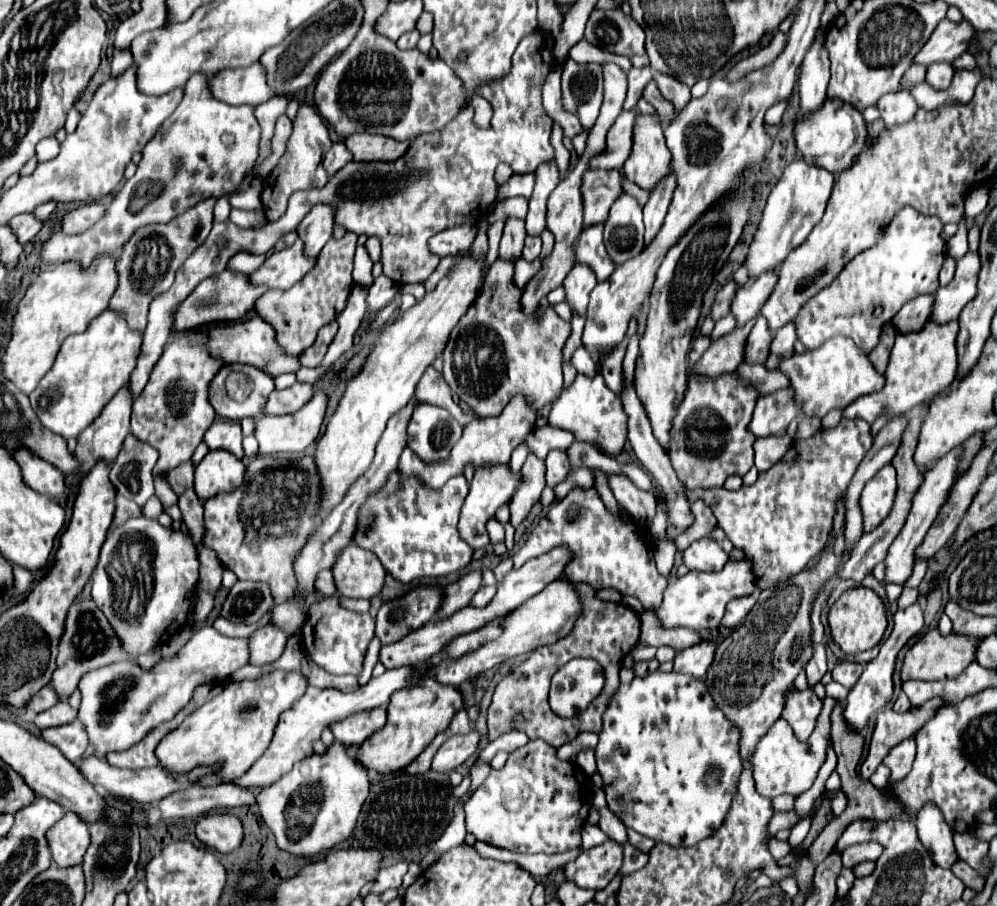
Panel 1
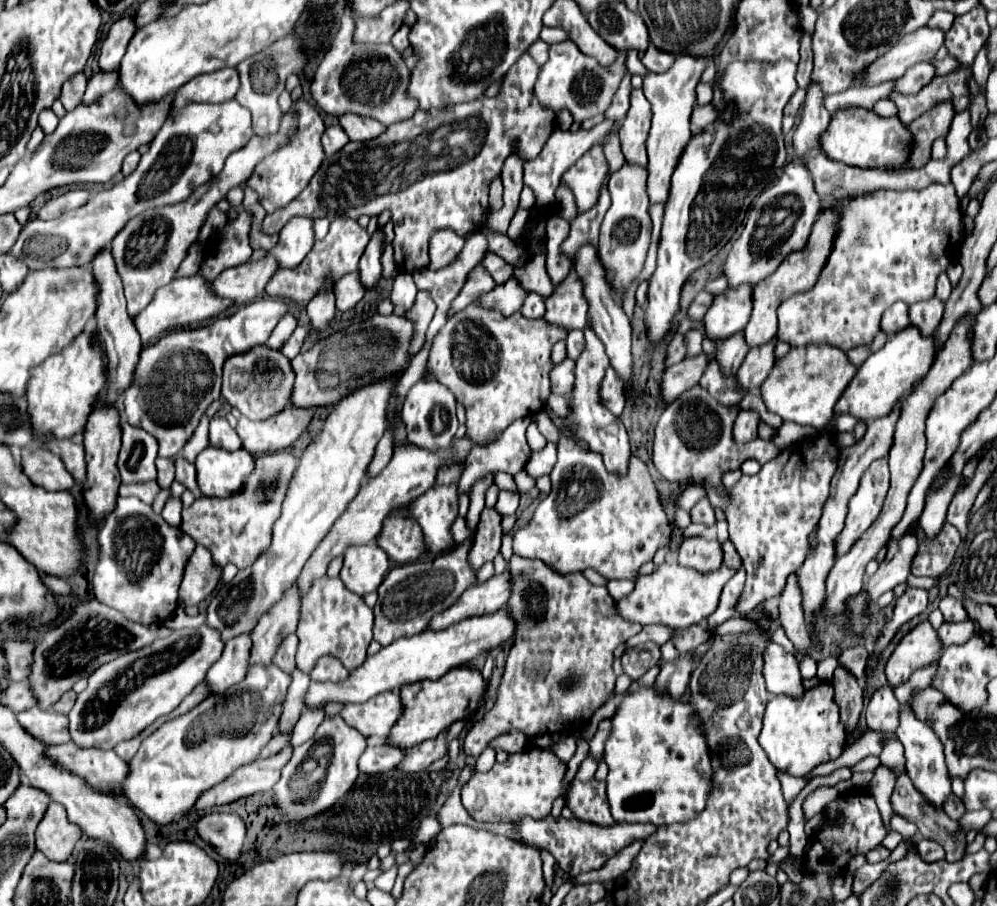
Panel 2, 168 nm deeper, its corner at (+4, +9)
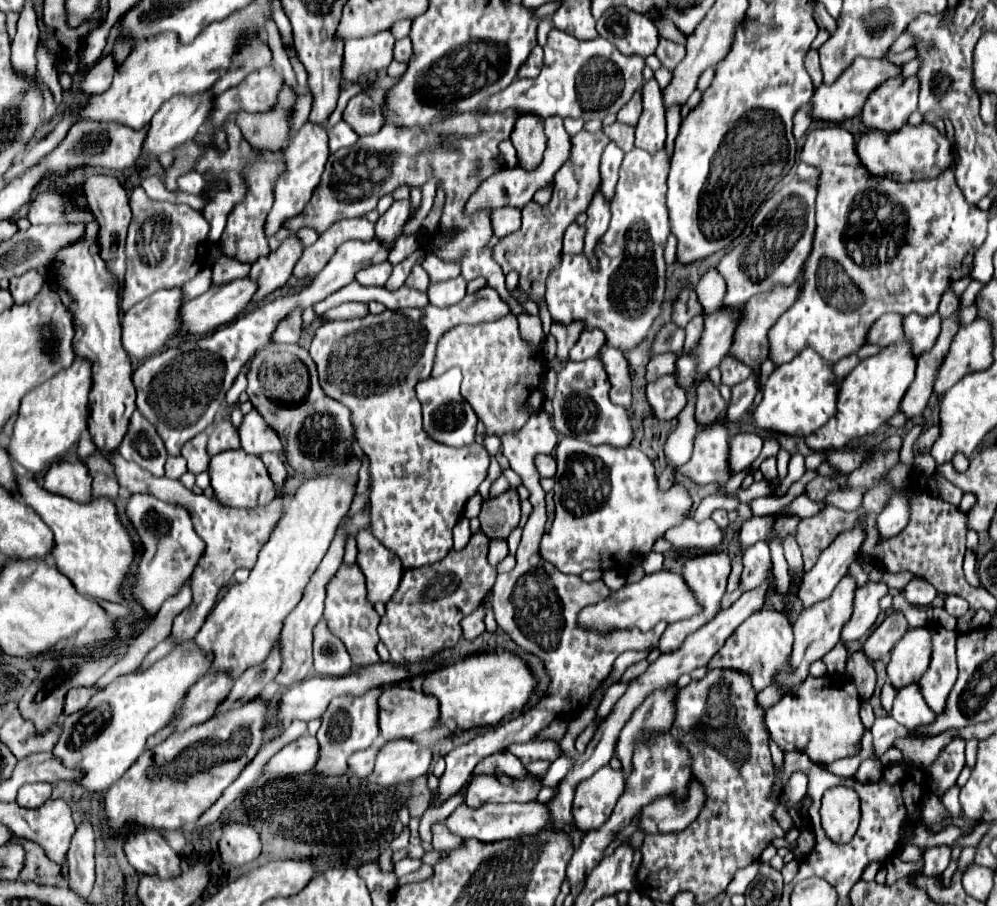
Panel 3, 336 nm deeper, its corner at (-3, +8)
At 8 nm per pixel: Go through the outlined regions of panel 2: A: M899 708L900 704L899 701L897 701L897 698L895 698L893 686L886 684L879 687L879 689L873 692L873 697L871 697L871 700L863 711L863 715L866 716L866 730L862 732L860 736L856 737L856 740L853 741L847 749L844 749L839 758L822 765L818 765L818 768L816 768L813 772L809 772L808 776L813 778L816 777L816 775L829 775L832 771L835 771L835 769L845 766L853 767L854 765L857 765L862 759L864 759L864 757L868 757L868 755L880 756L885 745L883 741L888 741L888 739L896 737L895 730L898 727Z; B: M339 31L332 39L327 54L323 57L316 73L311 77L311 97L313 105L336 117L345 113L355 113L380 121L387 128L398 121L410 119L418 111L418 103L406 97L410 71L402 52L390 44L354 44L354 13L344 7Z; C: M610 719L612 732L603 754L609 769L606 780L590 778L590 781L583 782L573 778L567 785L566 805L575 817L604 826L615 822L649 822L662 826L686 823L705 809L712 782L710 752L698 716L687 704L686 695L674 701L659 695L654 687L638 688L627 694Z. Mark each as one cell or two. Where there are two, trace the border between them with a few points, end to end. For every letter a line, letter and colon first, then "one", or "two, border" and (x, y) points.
A: two, border (867, 728), (880, 732), (894, 732)
B: one
C: two, border (606, 780), (606, 799), (610, 814), (615, 821)

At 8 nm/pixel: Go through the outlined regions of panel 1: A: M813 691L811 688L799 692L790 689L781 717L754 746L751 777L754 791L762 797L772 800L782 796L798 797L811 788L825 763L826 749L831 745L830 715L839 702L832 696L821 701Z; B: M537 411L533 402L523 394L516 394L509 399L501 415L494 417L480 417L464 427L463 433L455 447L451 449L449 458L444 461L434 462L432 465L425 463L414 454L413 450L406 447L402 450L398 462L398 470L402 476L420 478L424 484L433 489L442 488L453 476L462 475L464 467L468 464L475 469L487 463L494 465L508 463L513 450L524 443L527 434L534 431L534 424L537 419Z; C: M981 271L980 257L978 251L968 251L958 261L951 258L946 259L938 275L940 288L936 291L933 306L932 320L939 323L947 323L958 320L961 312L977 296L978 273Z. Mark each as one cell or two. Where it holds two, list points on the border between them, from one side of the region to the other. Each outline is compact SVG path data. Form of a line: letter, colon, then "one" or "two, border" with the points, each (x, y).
A: two, border (822, 701), (814, 729), (804, 741), (798, 740), (788, 723), (780, 717)
B: one
C: two, border (956, 261), (953, 277), (948, 283), (940, 287)

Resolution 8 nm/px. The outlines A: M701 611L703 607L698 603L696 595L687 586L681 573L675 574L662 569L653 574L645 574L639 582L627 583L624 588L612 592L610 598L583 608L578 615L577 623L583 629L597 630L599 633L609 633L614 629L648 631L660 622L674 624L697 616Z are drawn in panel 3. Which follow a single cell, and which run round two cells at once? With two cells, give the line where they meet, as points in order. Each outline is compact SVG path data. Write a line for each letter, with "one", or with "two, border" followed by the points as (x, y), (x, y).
A: one

